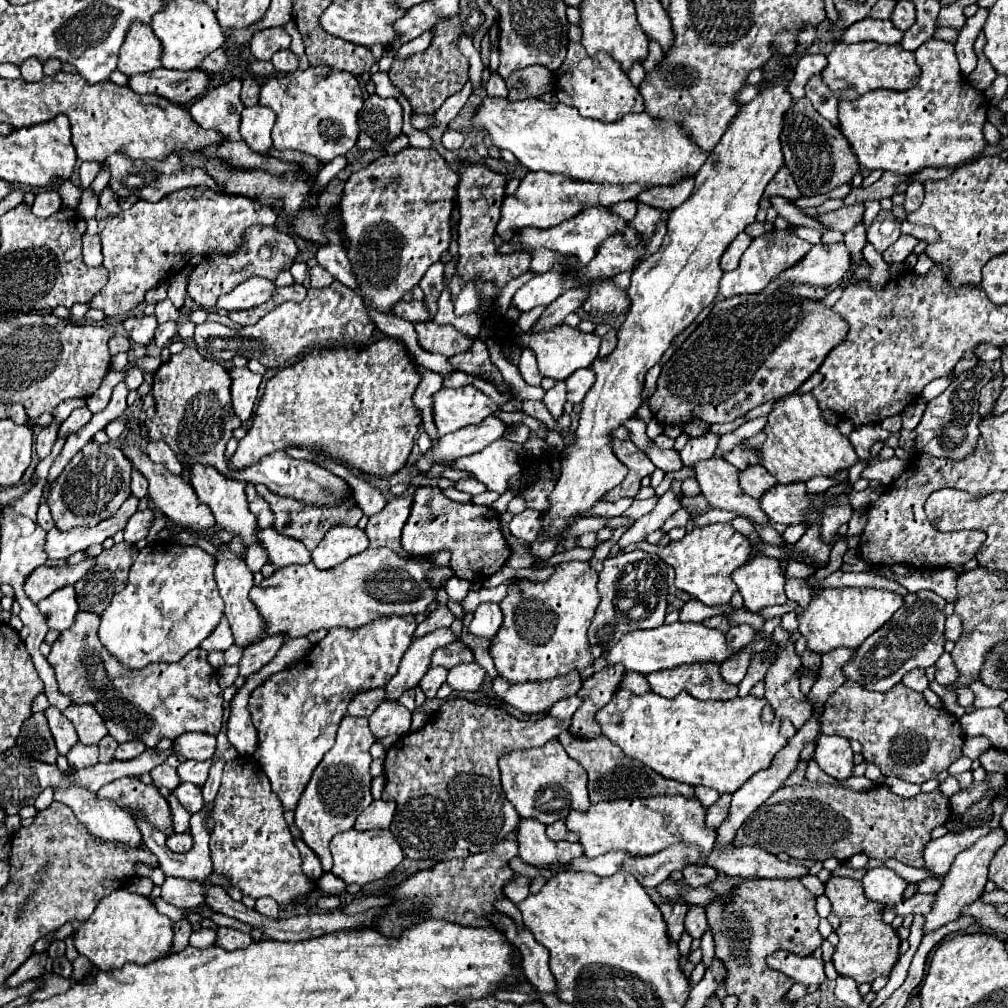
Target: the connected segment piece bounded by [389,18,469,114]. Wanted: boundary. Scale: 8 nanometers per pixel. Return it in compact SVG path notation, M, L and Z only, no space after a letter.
M459 18L441 20L433 28L433 32L433 42L423 54L413 54L407 60L393 60L393 66L389 70L391 82L403 92L413 112L417 114L433 114L451 94L459 92L469 80L469 60L457 48L457 36L463 32Z

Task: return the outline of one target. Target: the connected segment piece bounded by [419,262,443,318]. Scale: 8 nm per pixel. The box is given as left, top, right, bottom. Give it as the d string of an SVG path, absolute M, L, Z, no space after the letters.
M443 262L433 264L421 278L419 286L425 292L425 304L429 306L429 312L433 318L435 310L437 310L437 298L441 296L441 290L443 290Z

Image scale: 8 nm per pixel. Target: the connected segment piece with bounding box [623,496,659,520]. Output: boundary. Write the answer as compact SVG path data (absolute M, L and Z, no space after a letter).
M659 496L649 498L649 500L635 500L635 502L631 504L631 508L623 512L623 516L625 516L625 518L635 518L635 520L637 520L637 518L641 518L643 514L647 514L649 510L653 510L653 506L657 504L657 500L659 500Z

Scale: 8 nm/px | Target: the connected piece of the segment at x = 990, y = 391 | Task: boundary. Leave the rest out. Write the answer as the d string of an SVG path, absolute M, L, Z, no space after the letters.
M995 376L995 378L991 378L985 386L983 386L983 390L981 390L981 396L979 396L979 414L981 416L989 416L991 414L991 410L993 410L993 402L997 400L997 396L1001 394L1001 378L999 376Z

